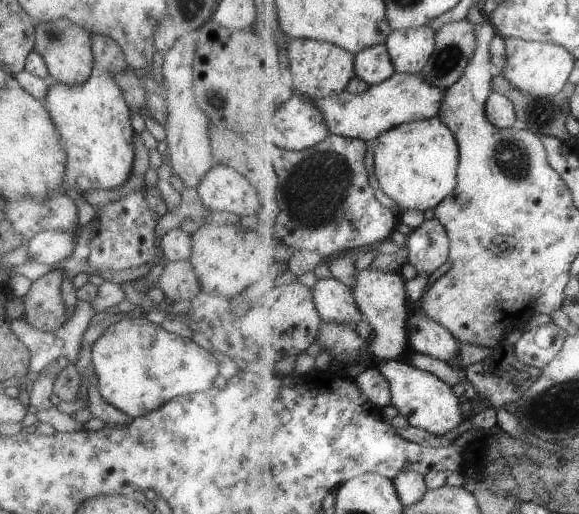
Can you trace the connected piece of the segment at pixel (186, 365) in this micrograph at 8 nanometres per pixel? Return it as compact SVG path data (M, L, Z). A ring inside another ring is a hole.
M145 316L120 320L102 332L91 346L92 362L100 396L131 420L160 409L179 395L213 387L218 363L209 351L189 338L166 332Z

